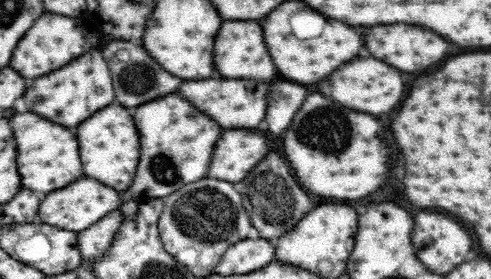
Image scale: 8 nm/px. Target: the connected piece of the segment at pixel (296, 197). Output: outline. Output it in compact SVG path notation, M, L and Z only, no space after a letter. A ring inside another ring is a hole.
M269 150L269 154L253 168L253 172L249 172L249 176L237 184L239 194L243 194L243 206L248 218L258 229L261 238L278 240L280 236L292 231L295 224L315 208L315 202L311 200L313 197L303 192L297 182L299 180L293 178L291 168L283 162L283 158Z

